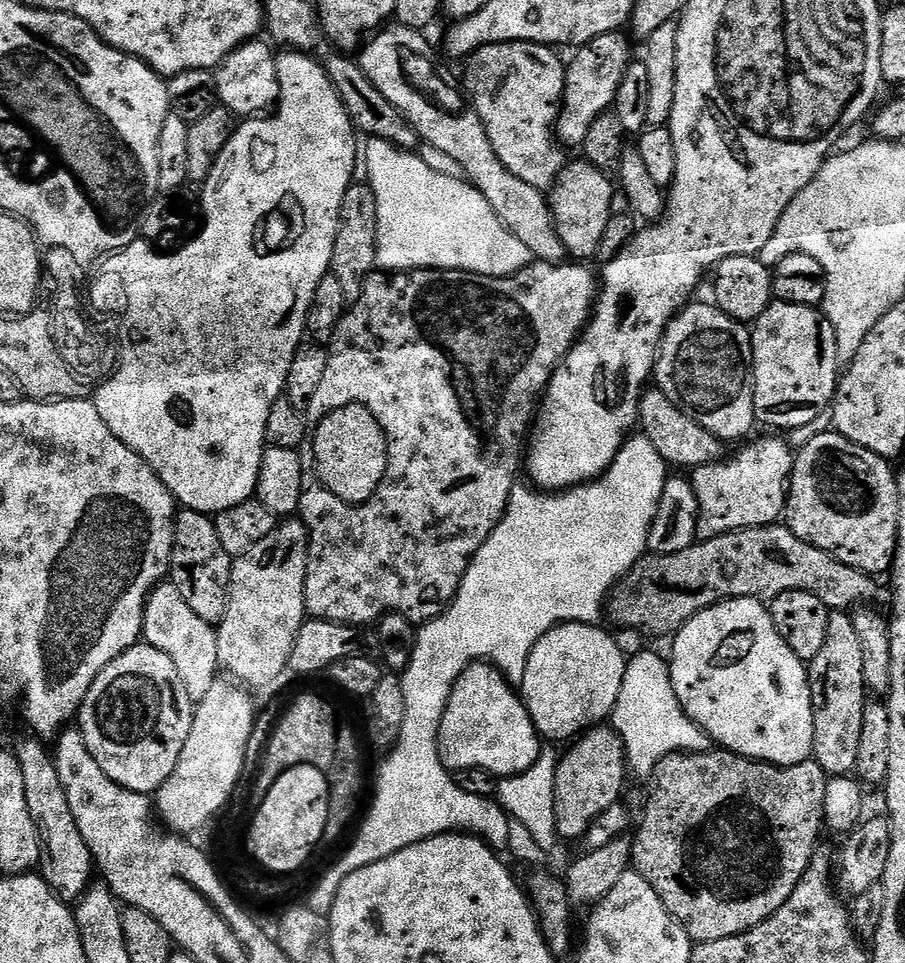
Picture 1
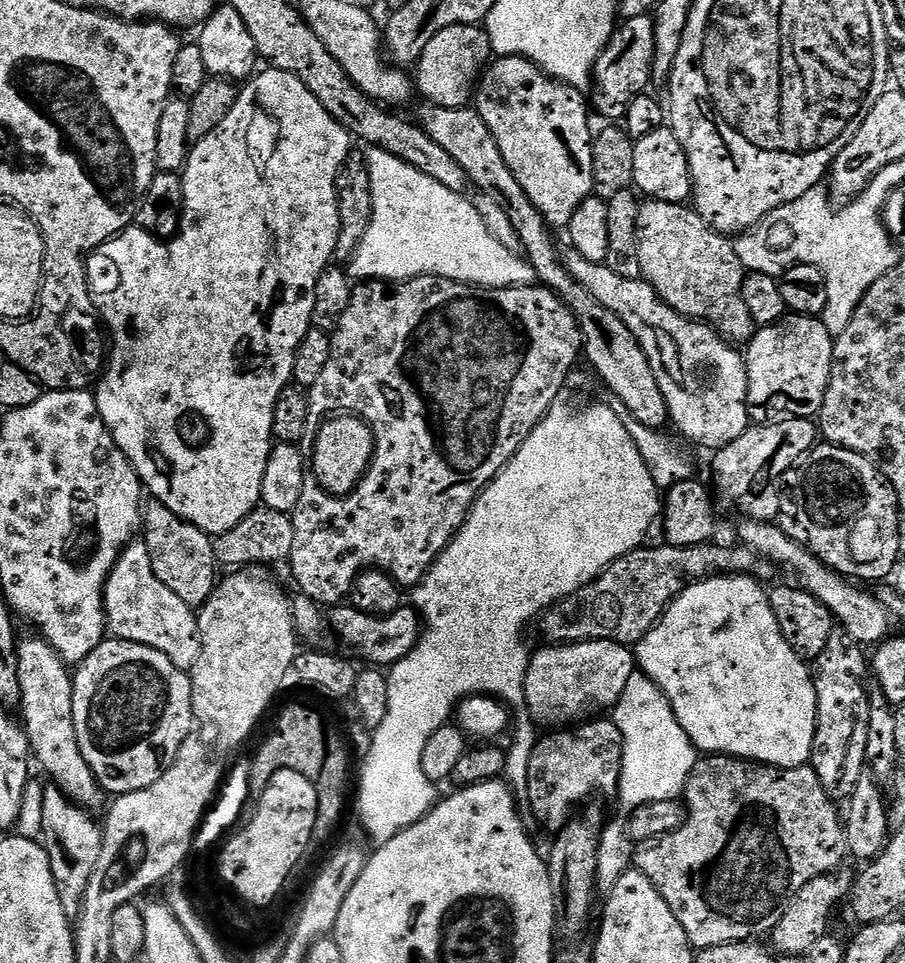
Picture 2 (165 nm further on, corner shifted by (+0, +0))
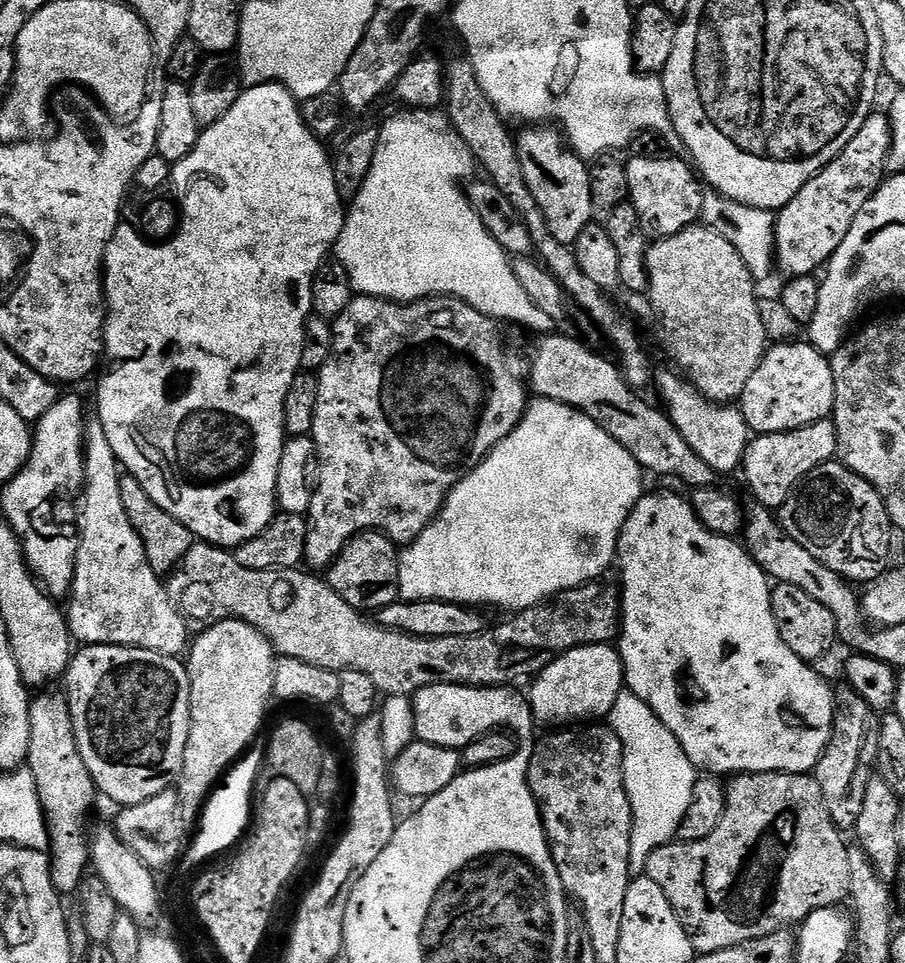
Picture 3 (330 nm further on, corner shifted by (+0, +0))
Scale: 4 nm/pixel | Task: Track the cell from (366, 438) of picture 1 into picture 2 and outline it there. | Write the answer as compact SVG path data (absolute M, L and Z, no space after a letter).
M338 414L323 421L315 436L314 450L310 452L312 474L332 495L348 496L360 484L372 462L376 447L372 428L359 416Z

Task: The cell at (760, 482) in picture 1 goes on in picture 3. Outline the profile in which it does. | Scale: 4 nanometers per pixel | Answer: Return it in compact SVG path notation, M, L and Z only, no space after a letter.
M831 419L819 420L798 430L775 432L769 436L760 434L749 439L742 473L752 491L751 499L769 510L779 510L805 474L813 472L819 464L829 463L835 456L836 425Z

